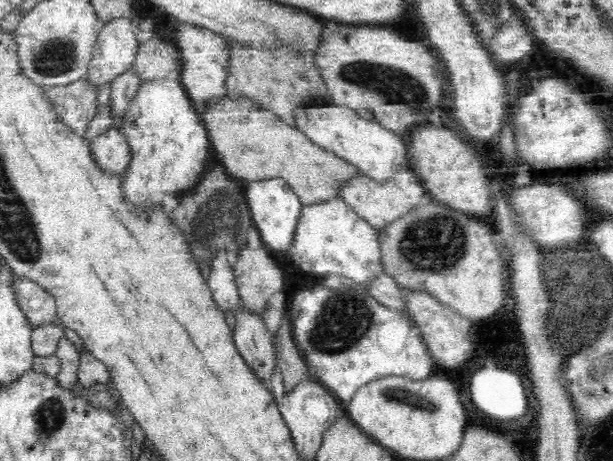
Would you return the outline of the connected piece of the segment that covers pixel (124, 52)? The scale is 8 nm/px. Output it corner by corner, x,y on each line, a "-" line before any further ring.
117,17
105,23
97,34
86,75
97,87
111,83
122,71
133,67
139,47
133,20
131,17

